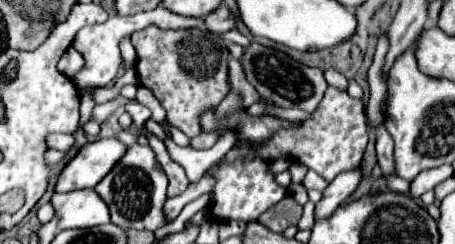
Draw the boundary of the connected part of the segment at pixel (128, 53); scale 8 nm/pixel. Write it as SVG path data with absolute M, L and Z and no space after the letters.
M126 36L126 38L120 42L120 50L122 50L122 58L124 58L124 68L130 68L130 66L136 62L134 48L132 48L132 44L130 44L130 36Z

